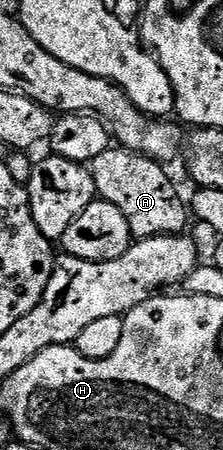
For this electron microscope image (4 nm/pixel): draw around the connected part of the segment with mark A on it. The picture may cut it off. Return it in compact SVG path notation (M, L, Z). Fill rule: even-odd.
M111 146L99 158L91 161L93 181L100 199L119 206L123 218L127 218L130 237L138 241L151 239L152 236L180 236L186 231L185 223L191 220L187 204L181 201L171 177L165 173L166 165L130 152L120 146Z

